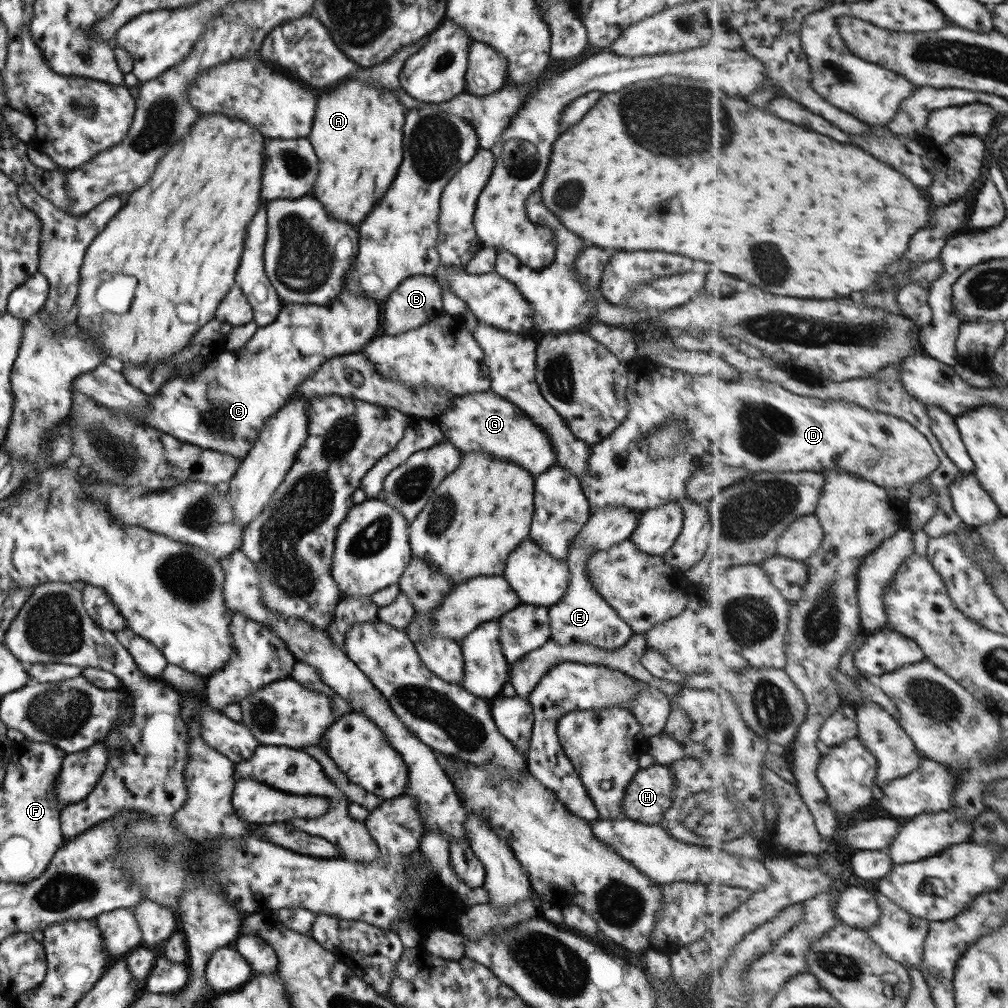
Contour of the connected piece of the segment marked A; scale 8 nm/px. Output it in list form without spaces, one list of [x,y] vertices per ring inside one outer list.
[[[354,78],[322,92],[318,96],[314,126],[307,136],[320,158],[320,174],[308,196],[322,202],[336,218],[360,226],[403,163],[404,110],[395,92],[380,86],[374,88],[362,79]]]

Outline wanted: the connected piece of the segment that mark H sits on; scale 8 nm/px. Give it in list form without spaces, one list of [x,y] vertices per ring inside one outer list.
[[[654,763],[639,769],[626,788],[624,813],[626,818],[654,825],[672,806],[676,777],[668,765]]]

